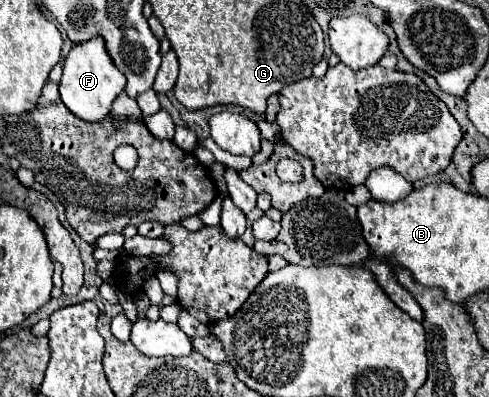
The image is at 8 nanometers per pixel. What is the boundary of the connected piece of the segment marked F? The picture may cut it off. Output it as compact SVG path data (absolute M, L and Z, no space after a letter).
M95 36L79 46L73 46L63 60L63 76L59 82L59 92L63 104L85 122L99 122L111 112L113 100L125 90L125 74L111 62L107 54L103 36Z

